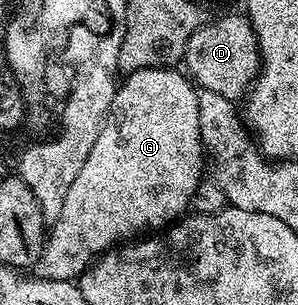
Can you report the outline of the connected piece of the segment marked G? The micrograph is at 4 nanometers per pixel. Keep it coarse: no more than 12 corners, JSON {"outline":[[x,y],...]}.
{"outline":[[176,68],[119,83],[67,183],[35,277],[191,207],[198,90]]}

